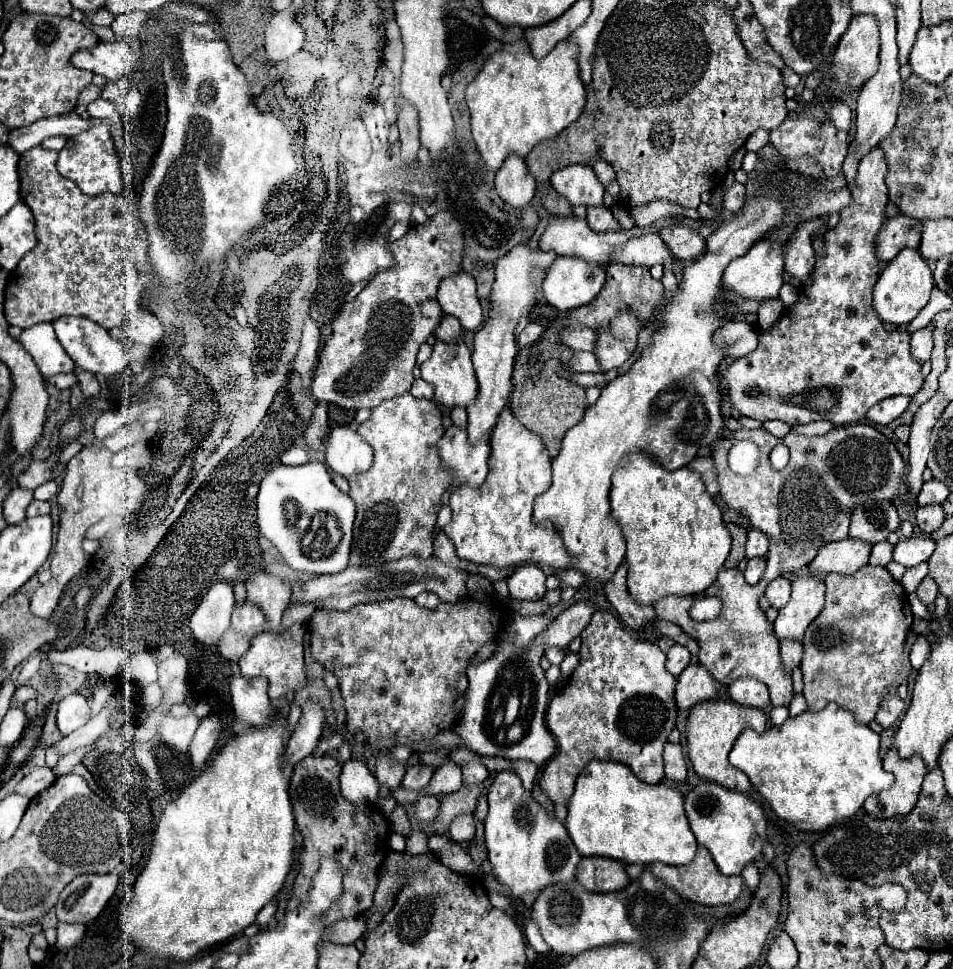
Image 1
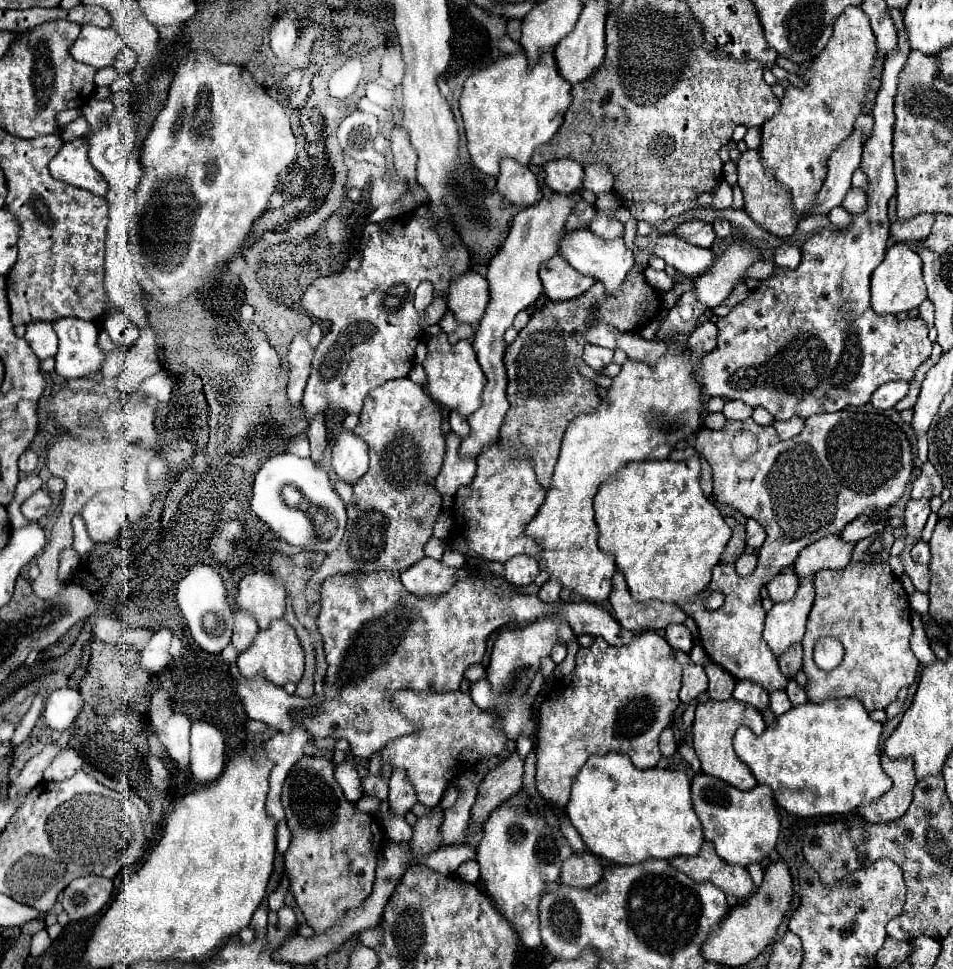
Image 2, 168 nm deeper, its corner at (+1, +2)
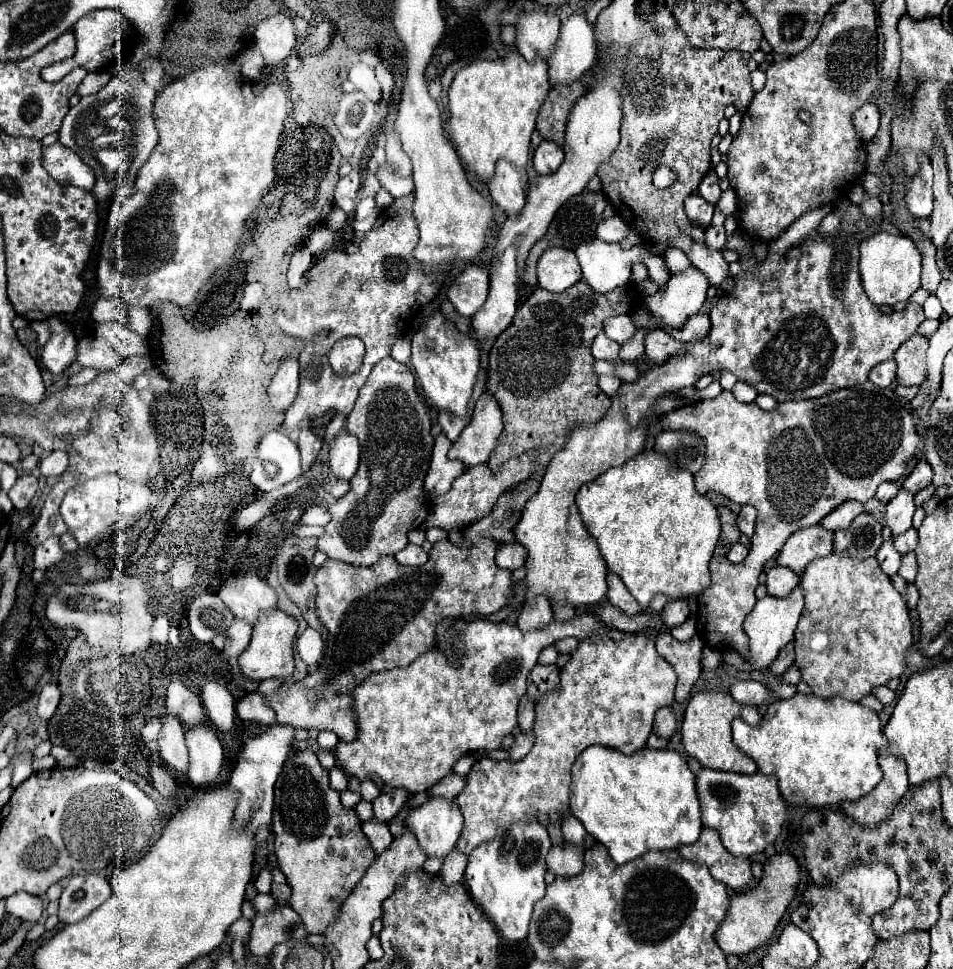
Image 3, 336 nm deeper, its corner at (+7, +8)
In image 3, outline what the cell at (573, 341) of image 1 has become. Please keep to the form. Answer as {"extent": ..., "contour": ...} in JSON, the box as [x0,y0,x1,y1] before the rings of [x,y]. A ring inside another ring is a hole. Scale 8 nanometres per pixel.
{"extent":[603,314,635,344],"contour":[[[627,314],[625,316],[611,316],[603,322],[603,332],[607,334],[607,338],[611,338],[619,344],[625,344],[635,334],[635,326]]]}

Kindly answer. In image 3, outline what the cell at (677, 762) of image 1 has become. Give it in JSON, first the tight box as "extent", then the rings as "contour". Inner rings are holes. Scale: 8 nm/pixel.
{"extent":[653,708,677,738],"contour":[[[661,708],[657,714],[655,714],[655,724],[653,724],[653,732],[661,738],[671,738],[671,734],[675,732],[675,726],[677,726],[677,720],[671,712],[671,708]]]}

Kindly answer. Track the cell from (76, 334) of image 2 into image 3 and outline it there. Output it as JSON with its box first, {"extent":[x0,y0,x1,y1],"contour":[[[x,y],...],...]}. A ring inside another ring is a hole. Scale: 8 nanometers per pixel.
{"extent":[41,318,77,374],"contour":[[[49,318],[49,328],[51,338],[41,352],[41,362],[51,374],[61,374],[77,360],[77,338],[73,328],[59,318]]]}

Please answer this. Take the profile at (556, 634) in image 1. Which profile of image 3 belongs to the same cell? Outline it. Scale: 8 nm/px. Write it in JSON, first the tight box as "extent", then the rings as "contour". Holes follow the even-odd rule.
{"extent":[335,614,609,794],"contour":[[[577,614],[567,622],[551,620],[545,628],[537,628],[531,632],[521,632],[517,626],[507,622],[489,622],[489,620],[475,620],[475,622],[455,622],[449,630],[451,642],[455,636],[461,640],[459,646],[459,666],[451,664],[447,656],[437,648],[433,652],[423,654],[419,660],[411,662],[407,668],[387,670],[373,674],[367,678],[357,690],[355,696],[355,716],[359,724],[359,736],[355,742],[339,742],[335,756],[339,766],[359,780],[365,780],[367,774],[377,774],[385,784],[395,788],[405,788],[409,794],[419,794],[435,786],[441,778],[445,778],[455,762],[465,754],[473,754],[477,750],[497,750],[501,740],[513,732],[517,726],[517,706],[521,696],[525,694],[527,674],[537,664],[537,656],[543,648],[551,646],[553,642],[573,636],[577,640],[599,632],[605,636],[609,632],[593,614]]]}

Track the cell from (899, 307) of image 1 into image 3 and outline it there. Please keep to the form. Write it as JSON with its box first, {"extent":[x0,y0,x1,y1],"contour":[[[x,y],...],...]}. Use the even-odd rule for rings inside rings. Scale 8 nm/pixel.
{"extent":[859,232,921,306],"contour":[[[877,232],[861,242],[859,270],[861,270],[863,288],[873,304],[877,306],[897,304],[897,302],[905,302],[919,288],[921,258],[915,246],[911,246],[911,240],[903,238],[903,234]]]}

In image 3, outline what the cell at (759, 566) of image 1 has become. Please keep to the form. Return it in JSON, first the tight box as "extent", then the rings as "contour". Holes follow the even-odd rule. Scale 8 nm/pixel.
{"extent":[727,544,747,564],"contour":[[[735,544],[735,546],[731,546],[731,550],[729,550],[729,554],[727,554],[727,560],[731,562],[731,564],[741,564],[745,558],[747,558],[747,548],[743,546],[743,544]]]}

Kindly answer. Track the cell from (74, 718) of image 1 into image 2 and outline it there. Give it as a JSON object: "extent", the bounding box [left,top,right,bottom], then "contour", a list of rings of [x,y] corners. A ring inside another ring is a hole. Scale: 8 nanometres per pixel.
{"extent":[41,688,83,730],"contour":[[[61,688],[49,694],[45,700],[45,710],[41,714],[41,720],[51,730],[67,730],[73,720],[77,718],[79,710],[83,706],[83,698],[73,688]]]}

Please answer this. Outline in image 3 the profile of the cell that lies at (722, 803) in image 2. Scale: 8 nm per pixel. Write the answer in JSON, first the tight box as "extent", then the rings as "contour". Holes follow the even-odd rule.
{"extent":[697,768,787,856],"contour":[[[703,768],[697,774],[697,794],[703,826],[717,830],[723,846],[735,856],[759,854],[781,834],[787,806],[779,794],[775,776],[765,776],[761,772],[745,776]]]}

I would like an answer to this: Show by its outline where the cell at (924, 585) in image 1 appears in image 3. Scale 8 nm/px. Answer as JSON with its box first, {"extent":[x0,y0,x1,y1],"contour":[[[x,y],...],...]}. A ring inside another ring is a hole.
{"extent":[885,490,915,536],"contour":[[[899,490],[899,494],[887,504],[885,512],[885,520],[893,536],[901,536],[911,528],[913,514],[915,514],[915,496],[907,490]]]}

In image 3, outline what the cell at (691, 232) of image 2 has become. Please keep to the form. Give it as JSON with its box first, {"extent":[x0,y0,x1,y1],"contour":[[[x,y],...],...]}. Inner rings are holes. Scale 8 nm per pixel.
{"extent":[685,196,713,228],"contour":[[[689,196],[685,200],[685,214],[691,222],[695,222],[701,228],[707,228],[711,224],[711,216],[713,216],[713,206],[709,202],[705,202],[701,196]]]}

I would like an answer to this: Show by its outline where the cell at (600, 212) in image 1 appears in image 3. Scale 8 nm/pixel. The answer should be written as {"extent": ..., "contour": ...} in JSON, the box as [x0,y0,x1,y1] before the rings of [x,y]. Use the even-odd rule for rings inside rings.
{"extent":[595,216,629,242],"contour":[[[613,216],[613,218],[607,218],[607,220],[601,220],[597,230],[595,230],[595,236],[605,240],[605,242],[621,242],[625,240],[629,232],[629,226],[623,222],[621,216]]]}

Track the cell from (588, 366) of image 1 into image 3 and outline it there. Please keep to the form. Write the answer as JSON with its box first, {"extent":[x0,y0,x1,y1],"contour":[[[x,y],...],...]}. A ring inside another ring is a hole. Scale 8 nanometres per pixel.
{"extent":[591,334,619,362],"contour":[[[597,334],[591,346],[591,354],[595,360],[607,360],[607,362],[617,362],[617,352],[619,352],[619,344],[611,342],[605,338],[605,334]]]}

